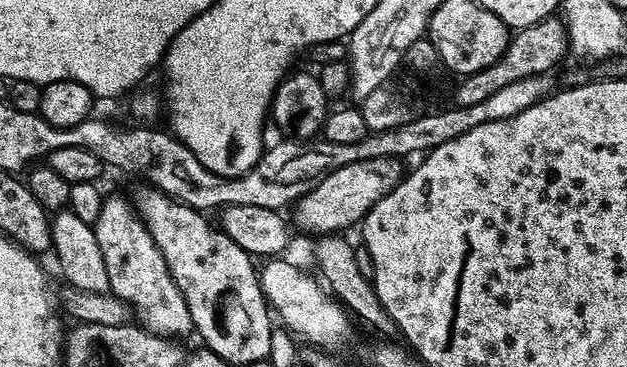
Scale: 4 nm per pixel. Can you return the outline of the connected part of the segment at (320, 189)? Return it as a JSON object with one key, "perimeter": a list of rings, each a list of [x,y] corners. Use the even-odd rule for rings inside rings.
{"perimeter":[[[382,156],[381,158],[369,158],[365,162],[349,162],[349,166],[341,166],[337,170],[333,170],[314,186],[308,188],[298,200],[294,201],[296,226],[303,232],[339,234],[347,230],[343,228],[349,227],[350,224],[358,225],[378,200],[385,198],[385,194],[389,194],[399,185],[401,179],[399,164],[398,159]]]}

